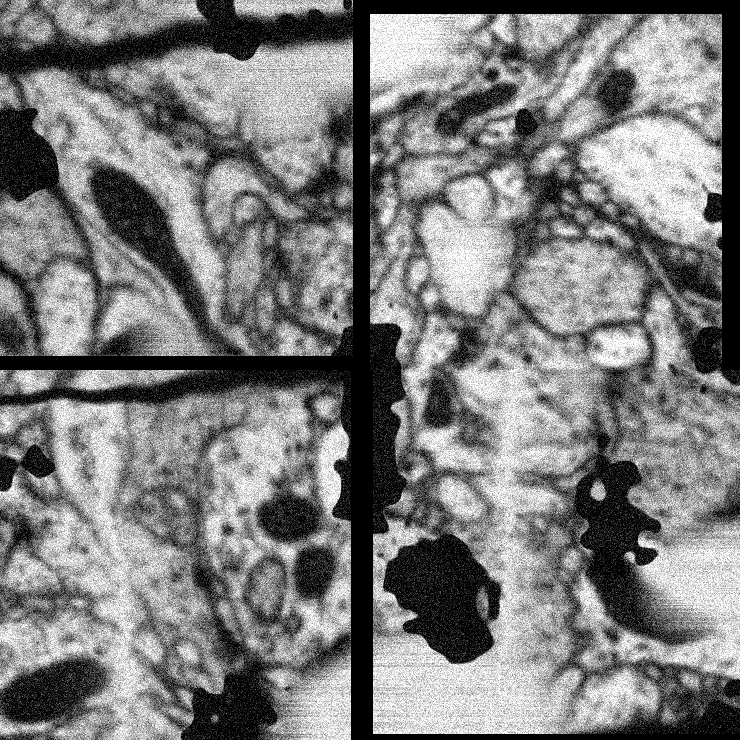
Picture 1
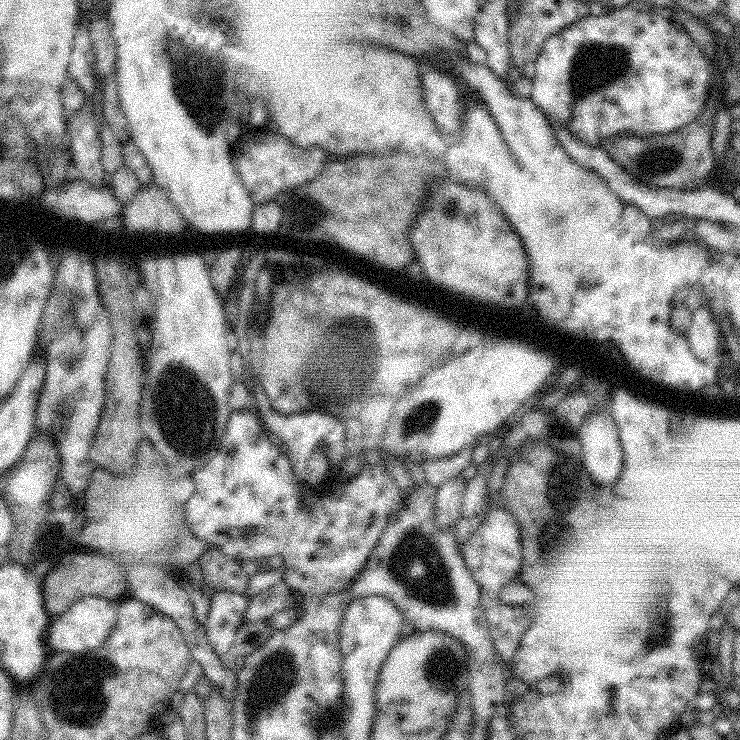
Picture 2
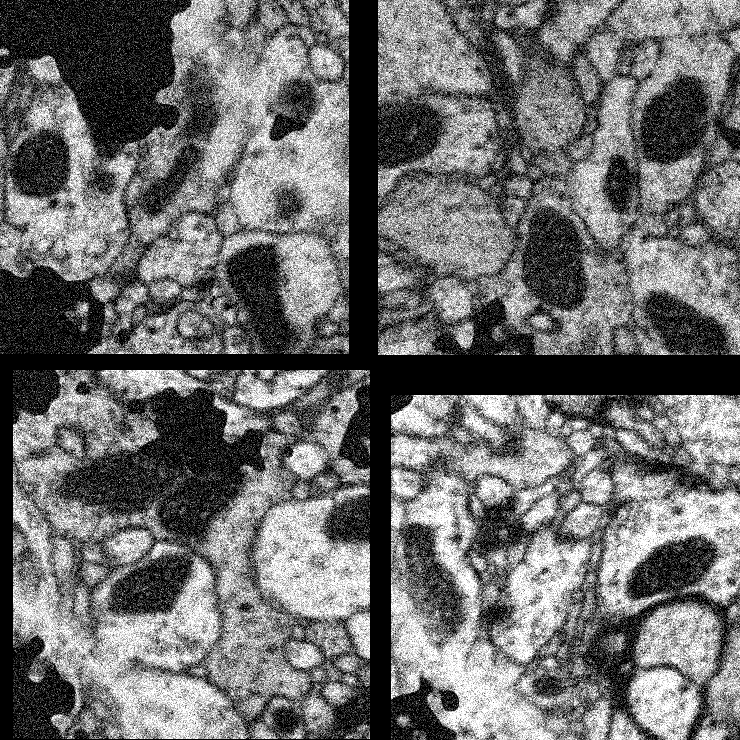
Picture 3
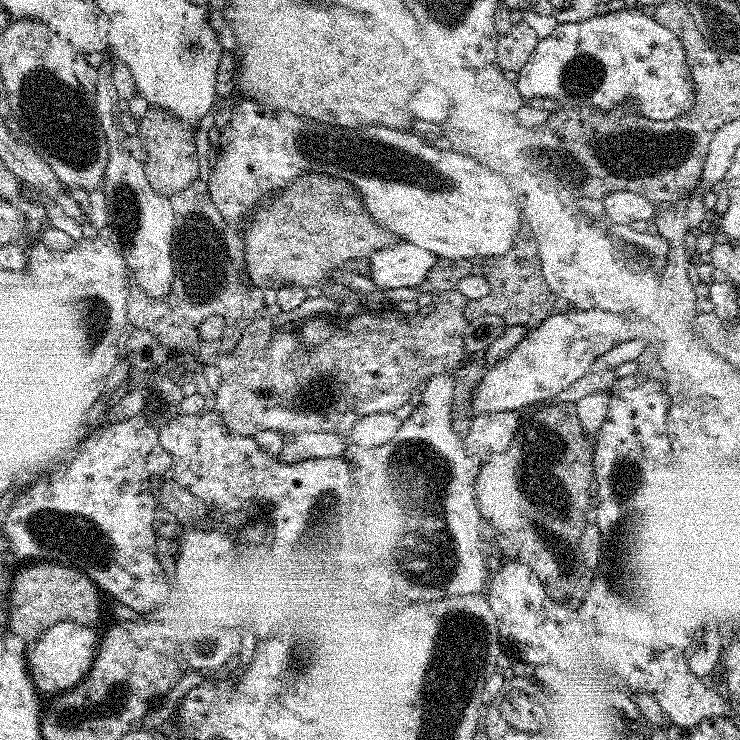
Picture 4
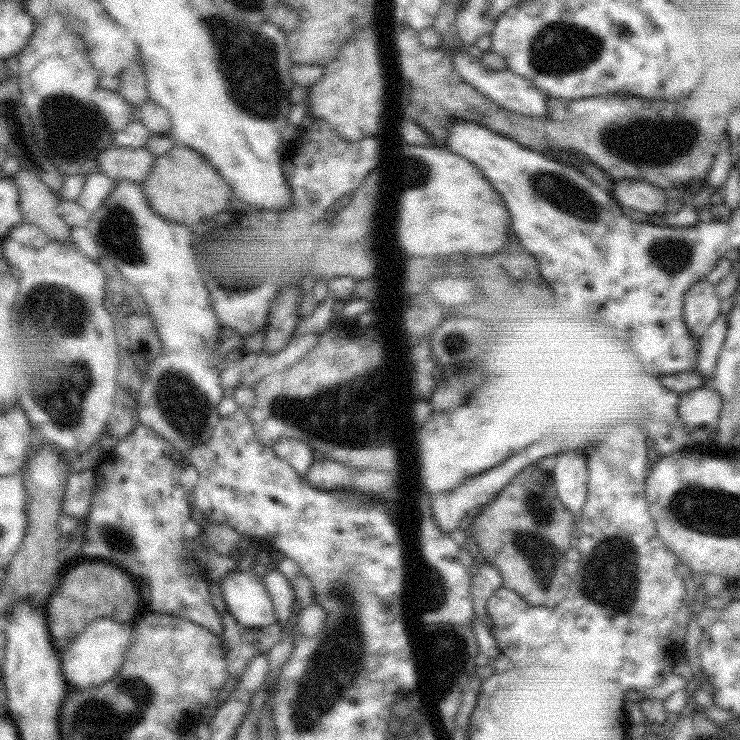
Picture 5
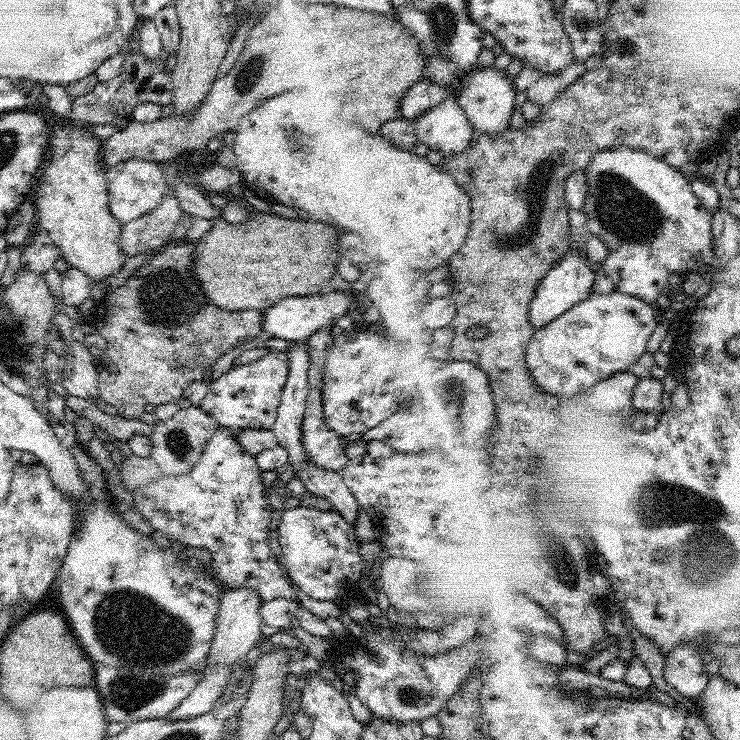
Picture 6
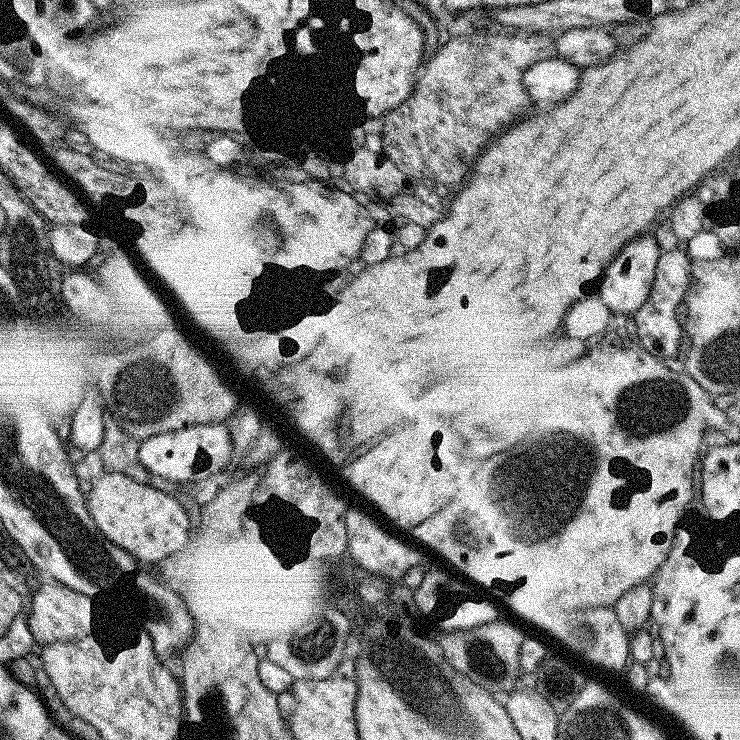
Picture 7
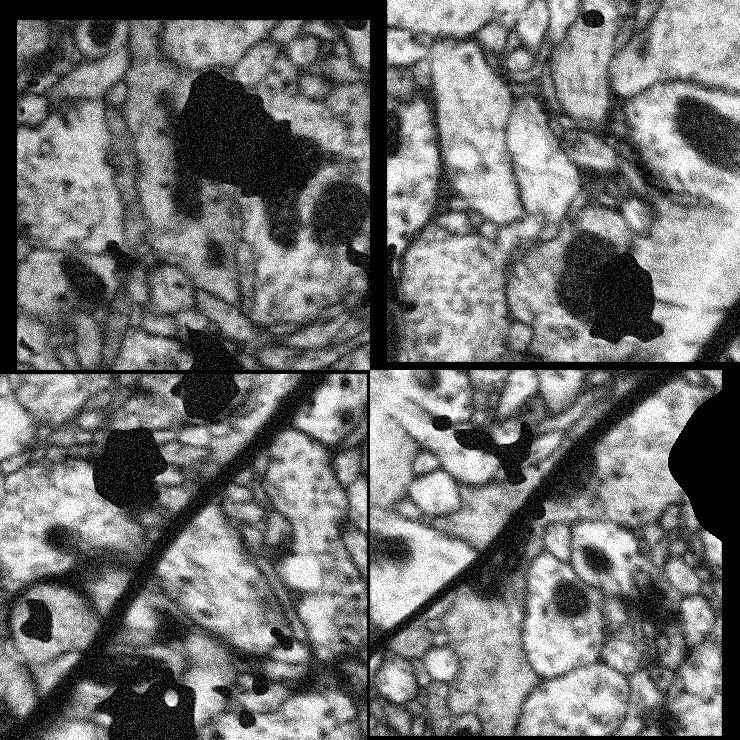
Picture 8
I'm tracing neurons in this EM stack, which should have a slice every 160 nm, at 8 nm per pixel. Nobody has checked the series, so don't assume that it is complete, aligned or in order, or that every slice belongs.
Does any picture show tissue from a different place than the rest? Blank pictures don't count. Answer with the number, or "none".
7

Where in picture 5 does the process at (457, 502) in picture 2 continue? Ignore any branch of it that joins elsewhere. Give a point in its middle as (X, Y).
(448, 509)

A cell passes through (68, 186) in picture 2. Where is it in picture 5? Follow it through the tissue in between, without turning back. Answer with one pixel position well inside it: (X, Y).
(125, 164)

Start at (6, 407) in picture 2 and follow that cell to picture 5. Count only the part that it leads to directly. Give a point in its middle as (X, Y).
(1, 444)

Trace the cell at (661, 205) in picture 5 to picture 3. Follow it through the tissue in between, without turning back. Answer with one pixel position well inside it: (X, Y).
(131, 544)

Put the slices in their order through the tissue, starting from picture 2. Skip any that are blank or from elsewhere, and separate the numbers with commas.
2, 5, 4, 3, 8, 6, 1

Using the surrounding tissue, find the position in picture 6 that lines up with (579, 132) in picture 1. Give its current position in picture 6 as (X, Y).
(225, 113)

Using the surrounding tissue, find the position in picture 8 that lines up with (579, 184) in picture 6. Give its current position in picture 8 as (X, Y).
(545, 533)

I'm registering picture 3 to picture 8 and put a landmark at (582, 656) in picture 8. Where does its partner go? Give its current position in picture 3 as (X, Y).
(153, 648)

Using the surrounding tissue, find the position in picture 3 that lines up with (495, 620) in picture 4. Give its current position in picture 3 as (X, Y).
(220, 257)

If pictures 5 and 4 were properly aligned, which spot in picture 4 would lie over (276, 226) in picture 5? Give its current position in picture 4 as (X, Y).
(225, 214)

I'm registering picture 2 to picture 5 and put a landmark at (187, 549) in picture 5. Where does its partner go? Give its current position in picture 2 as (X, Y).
(171, 552)

